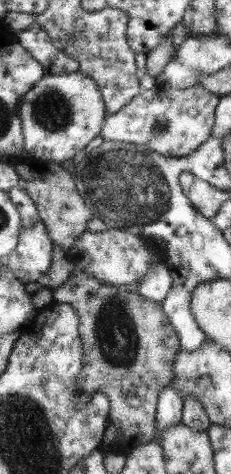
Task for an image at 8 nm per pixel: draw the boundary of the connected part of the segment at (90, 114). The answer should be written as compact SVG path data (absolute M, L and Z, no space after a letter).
M79 71L63 75L44 75L27 94L24 94L23 101L18 106L18 115L22 120L24 152L30 154L32 159L40 164L71 163L95 136L99 136L105 122L105 108L102 94L91 77Z

